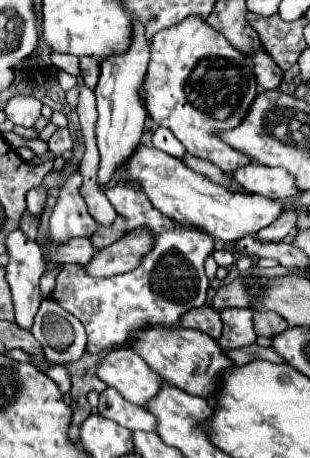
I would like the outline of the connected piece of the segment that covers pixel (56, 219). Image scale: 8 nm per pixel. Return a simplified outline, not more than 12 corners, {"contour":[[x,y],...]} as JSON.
{"contour":[[78,169],[66,177],[50,217],[54,243],[92,237]]}

